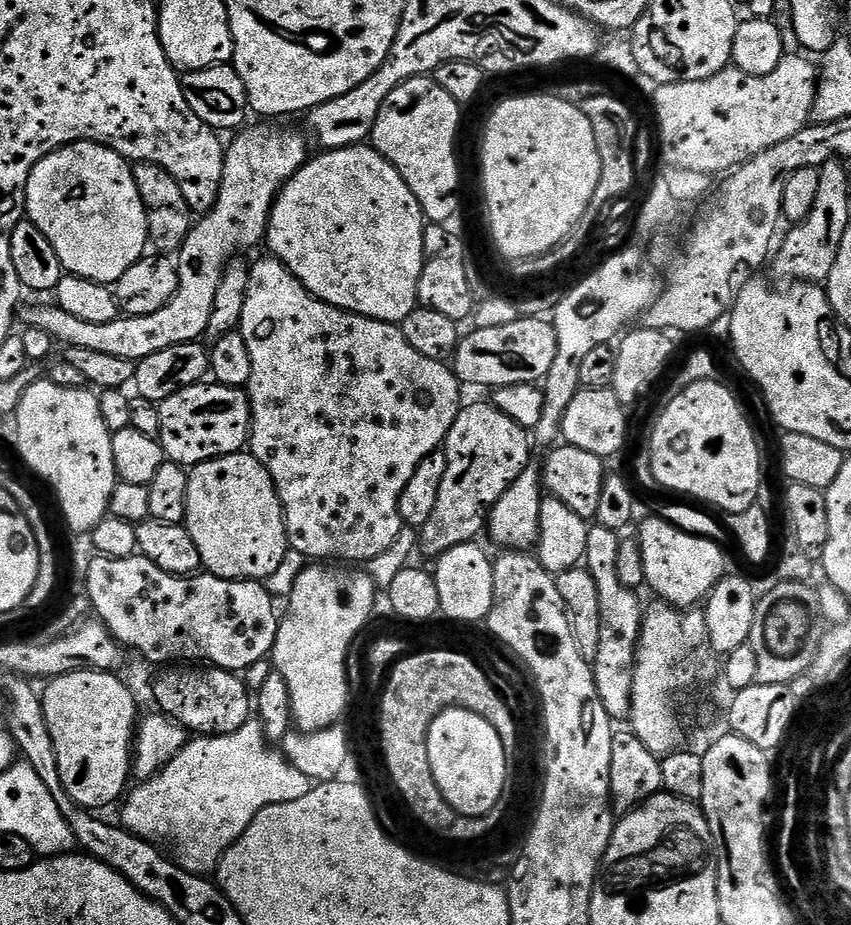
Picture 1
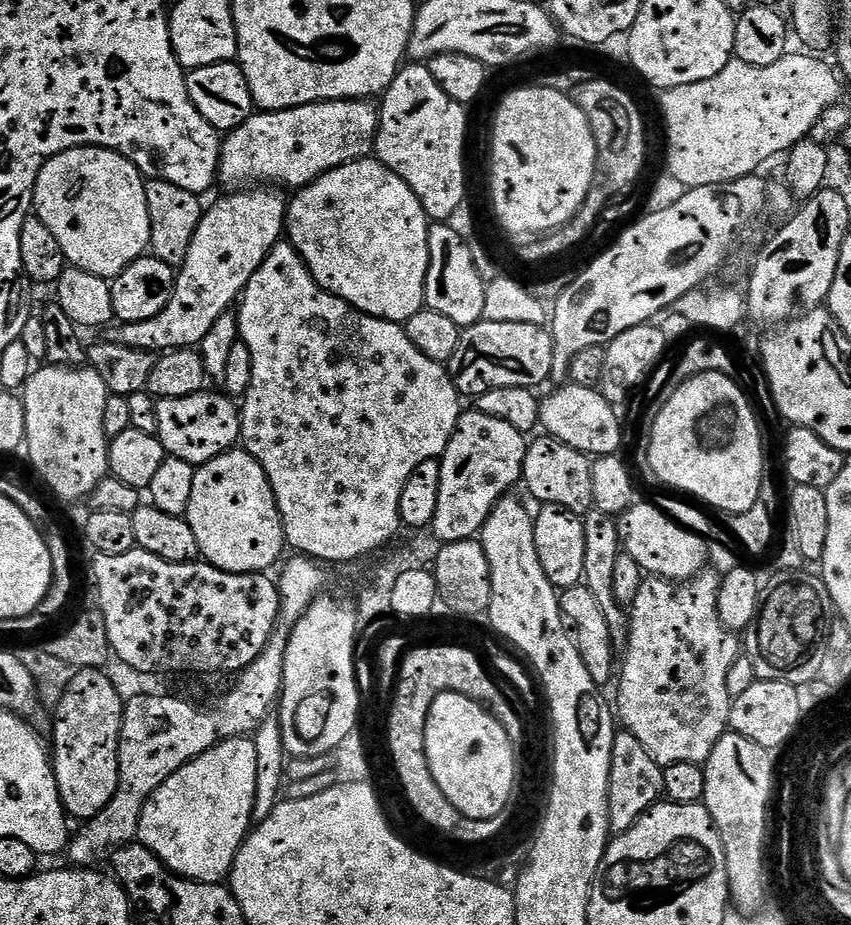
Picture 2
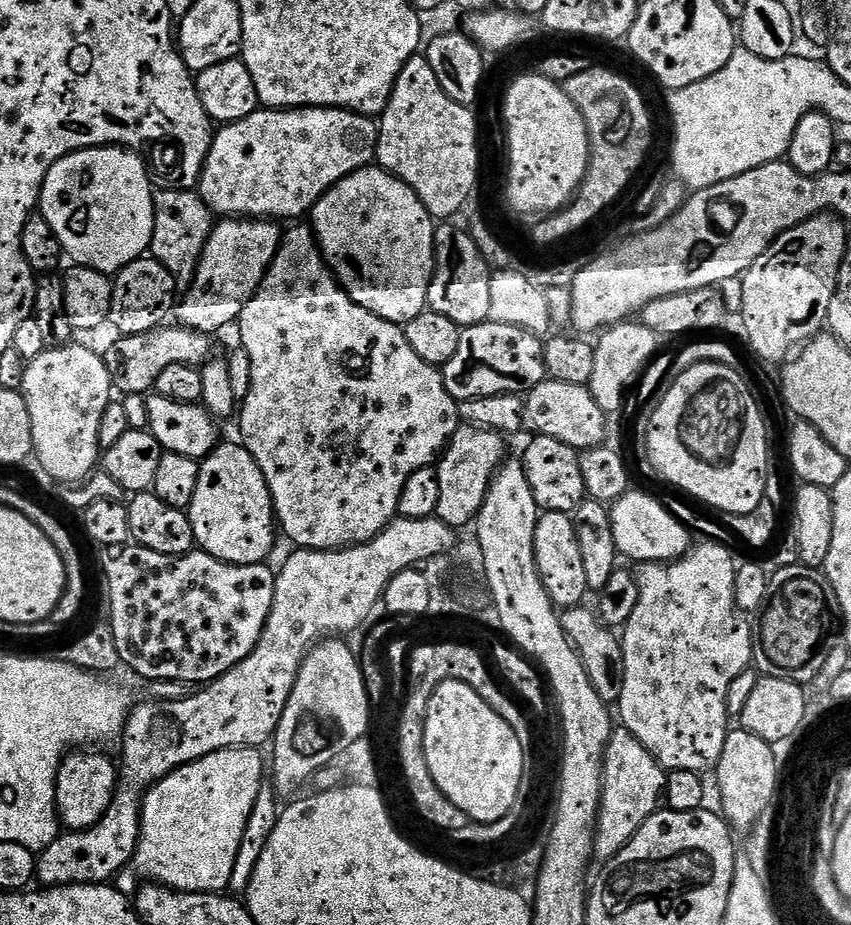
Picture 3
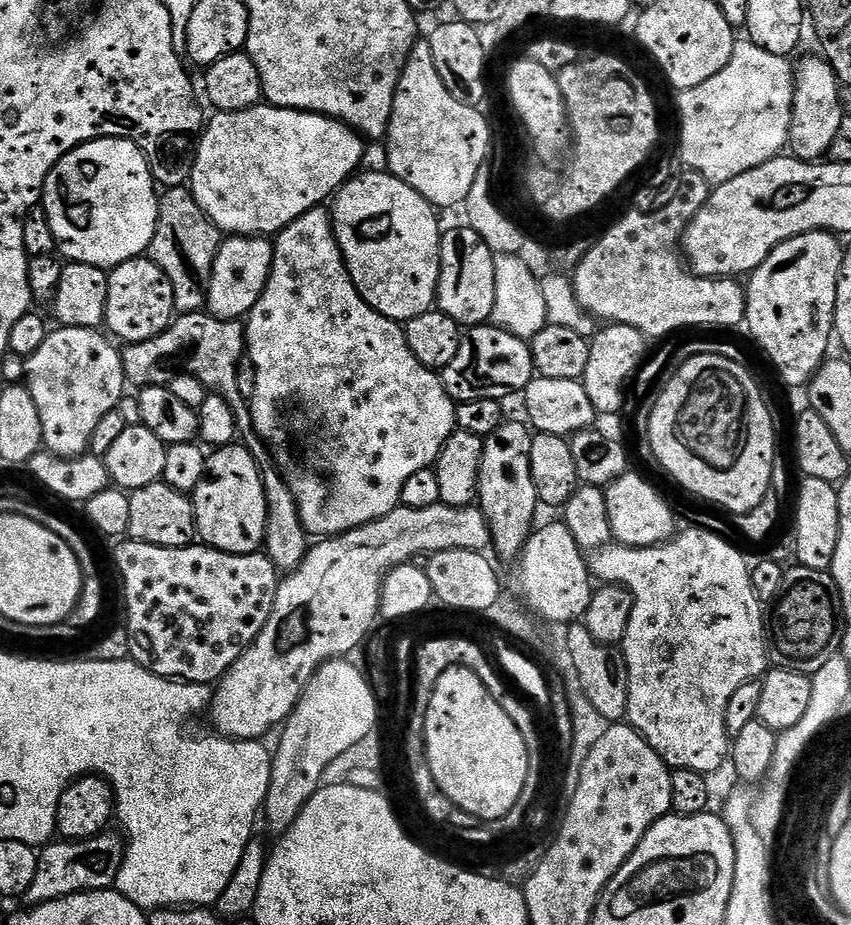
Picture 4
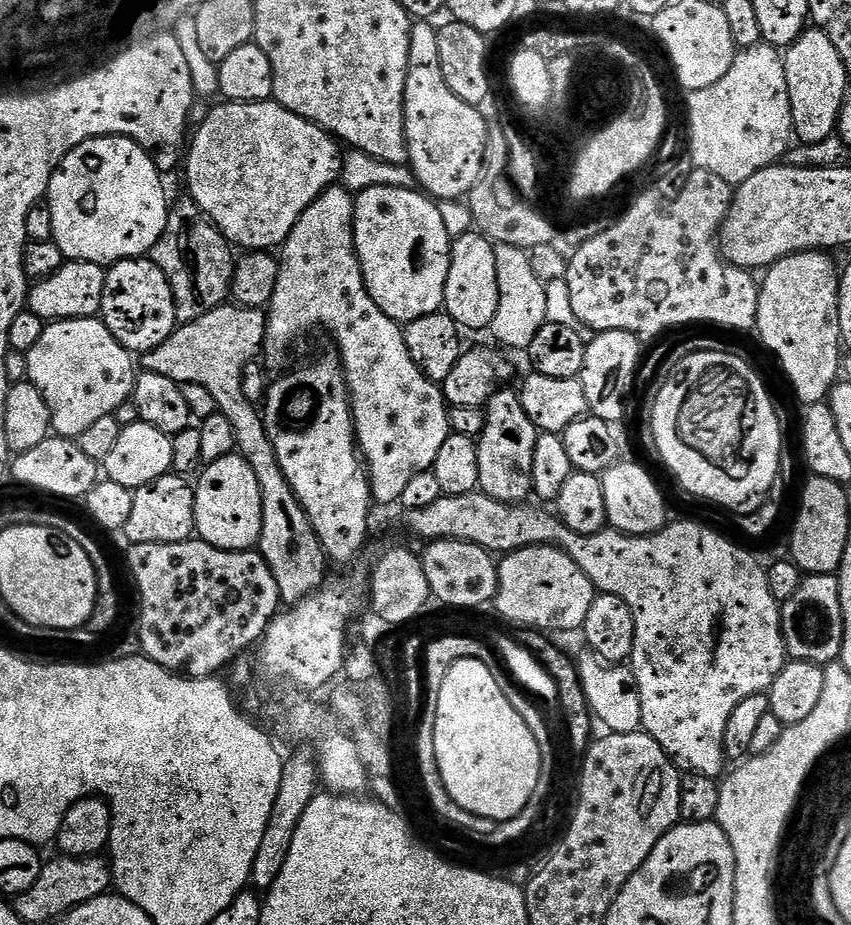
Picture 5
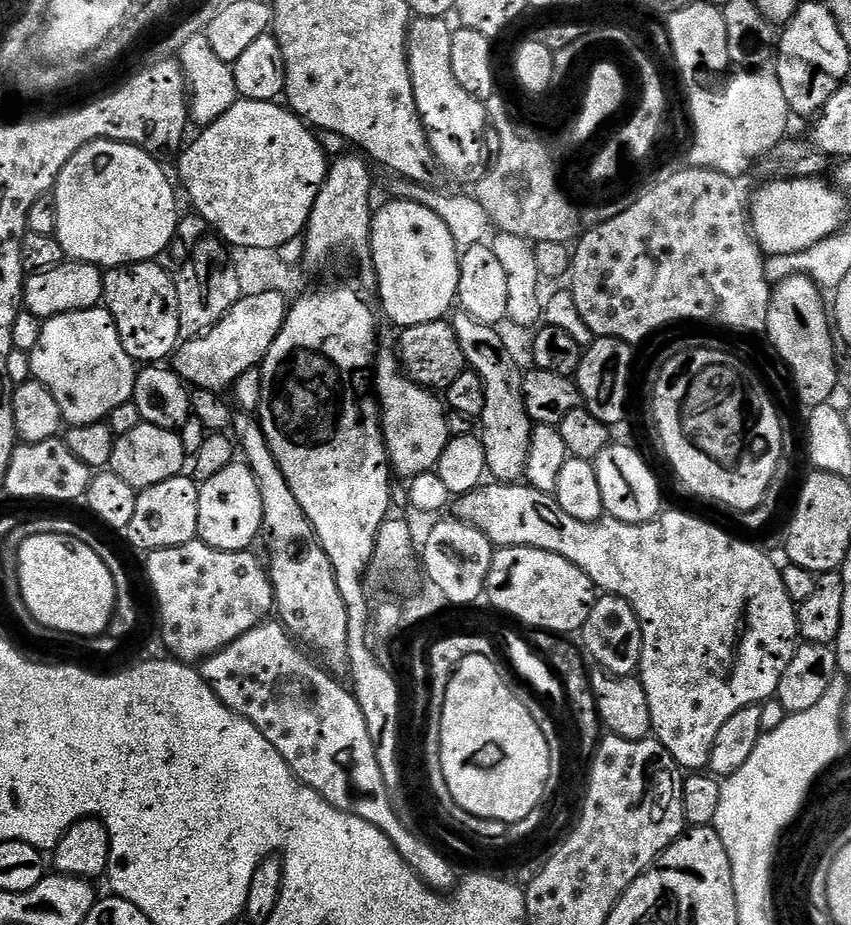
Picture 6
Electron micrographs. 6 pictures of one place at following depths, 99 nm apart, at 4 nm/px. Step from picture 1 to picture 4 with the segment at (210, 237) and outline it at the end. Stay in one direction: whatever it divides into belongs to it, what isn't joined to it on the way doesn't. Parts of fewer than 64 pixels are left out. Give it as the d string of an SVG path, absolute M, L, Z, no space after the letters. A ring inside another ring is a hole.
M234 236L221 239L220 249L214 258L212 277L208 283L207 311L220 320L240 320L247 317L248 312L262 298L262 290L266 290L266 282L272 269L271 239L263 236Z

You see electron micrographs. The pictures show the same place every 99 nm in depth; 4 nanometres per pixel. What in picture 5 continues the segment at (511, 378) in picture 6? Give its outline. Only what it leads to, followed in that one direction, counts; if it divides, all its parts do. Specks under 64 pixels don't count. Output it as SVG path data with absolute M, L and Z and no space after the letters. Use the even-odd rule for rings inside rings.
M501 387L486 405L485 426L480 432L478 450L479 491L503 504L522 504L533 495L534 446L537 430L522 410L519 391Z

